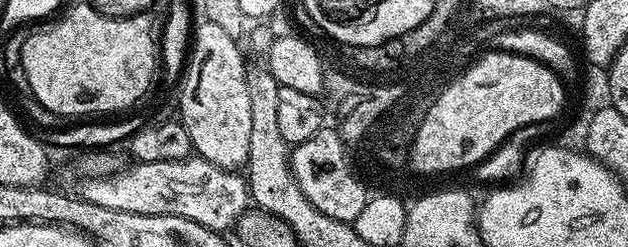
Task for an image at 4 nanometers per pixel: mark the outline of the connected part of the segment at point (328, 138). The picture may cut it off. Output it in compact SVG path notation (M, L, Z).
M322 126L315 135L307 138L307 142L292 145L289 165L299 190L303 190L303 198L307 198L315 210L327 214L327 218L352 222L363 214L363 206L369 201L370 193L365 192L366 181L355 171L338 129L329 127Z

